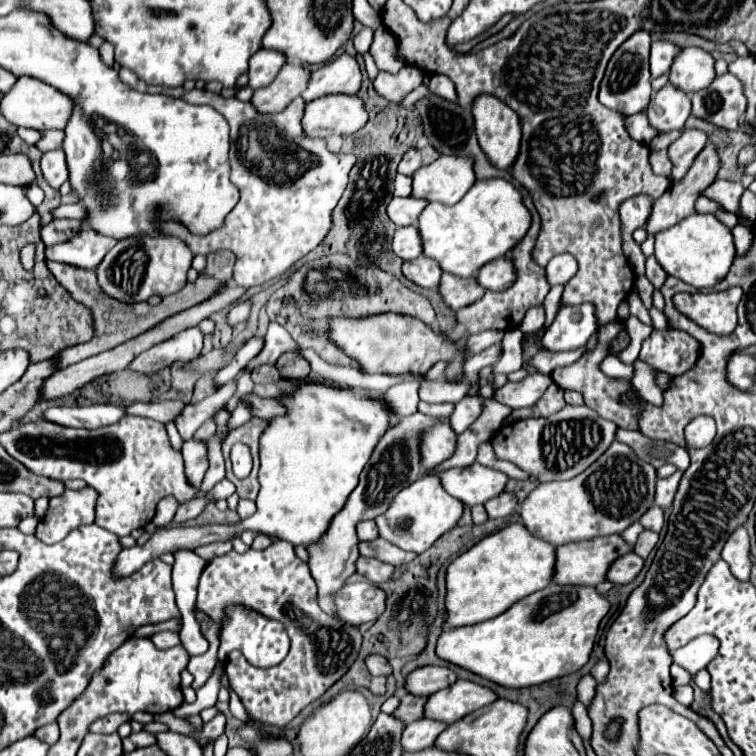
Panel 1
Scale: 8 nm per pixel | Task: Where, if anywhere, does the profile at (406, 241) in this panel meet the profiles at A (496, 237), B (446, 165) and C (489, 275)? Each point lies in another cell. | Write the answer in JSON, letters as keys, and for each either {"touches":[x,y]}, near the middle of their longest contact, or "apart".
{"A":{"touches":[420,239]},"B":"apart","C":"apart"}

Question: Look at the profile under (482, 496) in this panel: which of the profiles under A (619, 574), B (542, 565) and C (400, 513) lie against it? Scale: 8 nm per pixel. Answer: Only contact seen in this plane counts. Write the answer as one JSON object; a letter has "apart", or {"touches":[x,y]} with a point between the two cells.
{"A":"apart","B":"apart","C":{"touches":[445,489]}}

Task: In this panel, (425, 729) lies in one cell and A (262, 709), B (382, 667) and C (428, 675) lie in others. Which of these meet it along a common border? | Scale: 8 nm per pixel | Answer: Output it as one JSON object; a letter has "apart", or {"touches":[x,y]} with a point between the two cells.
{"A":"apart","B":"apart","C":"apart"}

